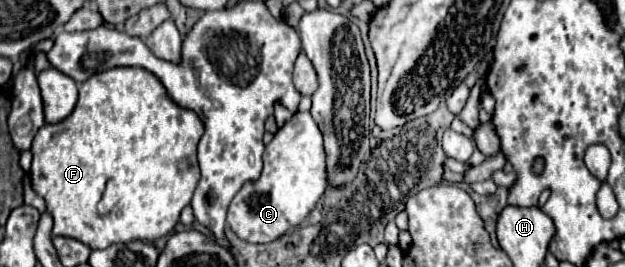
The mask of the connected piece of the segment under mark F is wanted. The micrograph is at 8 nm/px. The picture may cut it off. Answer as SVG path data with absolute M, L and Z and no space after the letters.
M114 67L114 69L106 69L102 73L92 75L90 79L86 79L80 85L80 99L78 99L76 109L72 111L72 115L66 117L60 123L54 123L54 125L46 123L44 127L40 127L40 131L36 133L34 143L32 143L32 155L34 155L34 159L32 159L32 189L40 197L44 197L46 203L48 203L48 213L54 219L52 235L78 239L84 245L88 245L90 249L106 249L112 243L128 243L128 241L134 241L134 239L154 241L158 237L168 235L174 229L174 225L178 223L182 209L186 205L190 205L192 193L194 193L194 189L200 181L196 147L198 147L198 141L200 141L202 135L204 135L202 119L194 111L176 105L170 99L166 87L160 83L160 79L154 73L150 73L142 67Z

